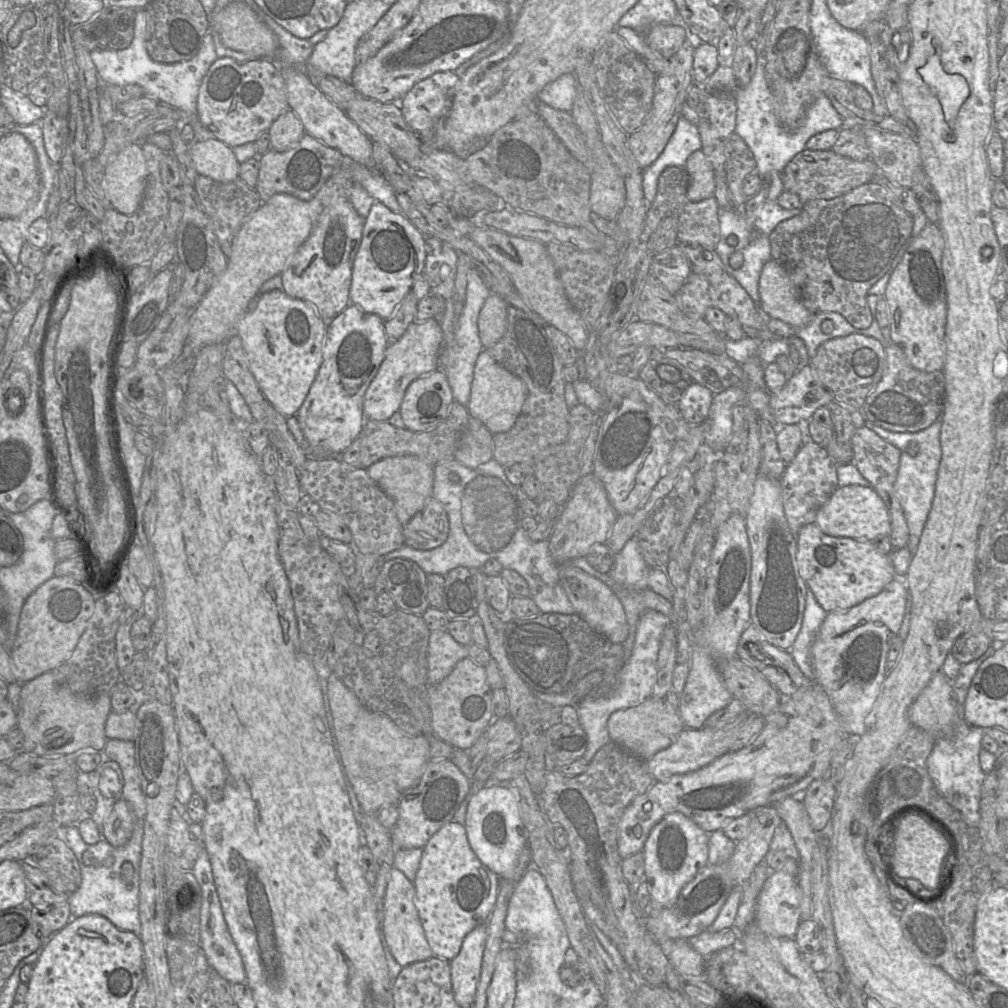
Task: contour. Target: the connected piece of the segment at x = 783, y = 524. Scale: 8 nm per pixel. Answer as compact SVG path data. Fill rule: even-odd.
M758 473L745 524L751 550L750 624L769 643L789 651L801 628L807 586L798 571L796 537L784 513L780 480Z

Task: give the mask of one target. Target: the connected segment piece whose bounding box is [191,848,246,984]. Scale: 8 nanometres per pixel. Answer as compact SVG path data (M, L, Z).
M203 848L198 859L194 862L191 873L196 878L202 894L200 911L200 948L205 954L209 966L231 984L246 982L243 961L225 922L214 883L211 862L205 848Z

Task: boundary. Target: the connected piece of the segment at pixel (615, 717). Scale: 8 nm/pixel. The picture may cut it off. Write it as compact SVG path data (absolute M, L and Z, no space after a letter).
M653 697L635 707L615 711L608 719L610 742L618 744L646 761L657 752L670 746L684 729L685 726L678 711L664 699Z

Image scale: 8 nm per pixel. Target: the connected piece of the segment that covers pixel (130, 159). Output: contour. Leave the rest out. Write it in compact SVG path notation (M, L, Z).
M141 143L124 148L104 168L104 190L112 207L125 215L134 214L143 200L147 165Z

